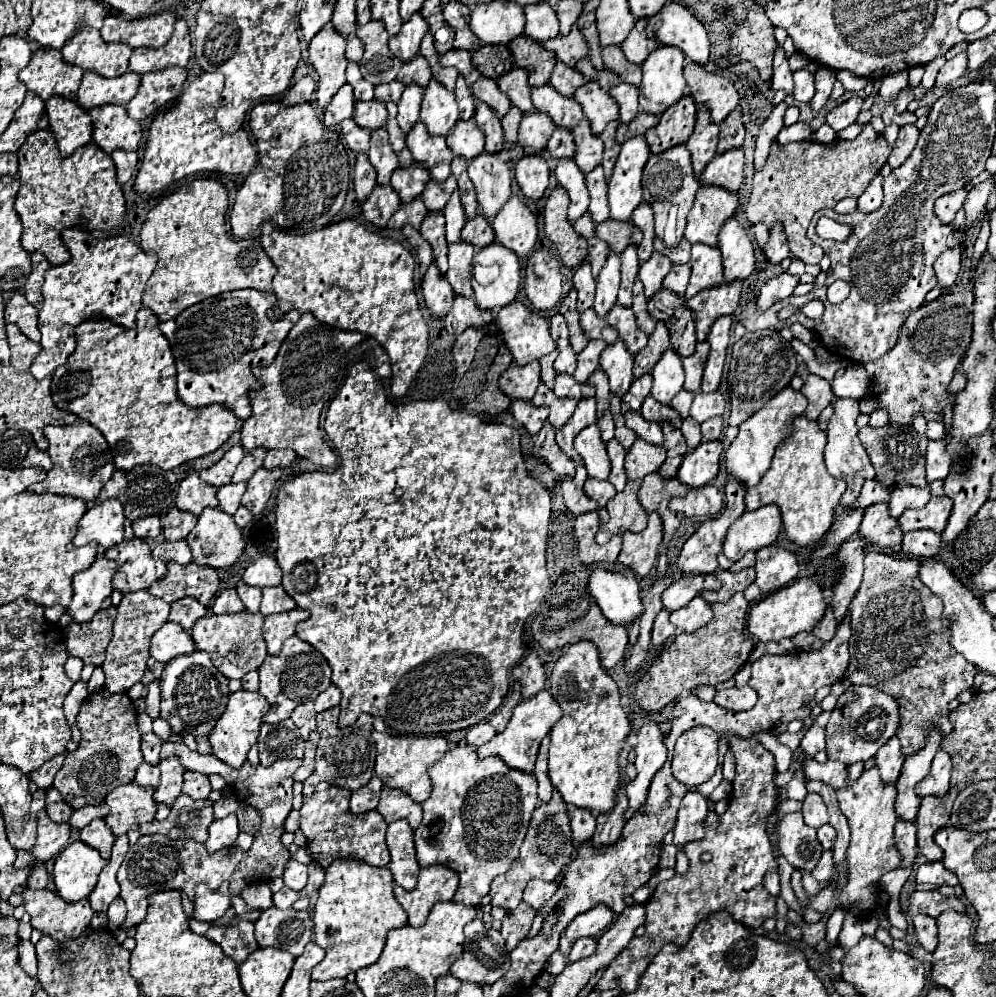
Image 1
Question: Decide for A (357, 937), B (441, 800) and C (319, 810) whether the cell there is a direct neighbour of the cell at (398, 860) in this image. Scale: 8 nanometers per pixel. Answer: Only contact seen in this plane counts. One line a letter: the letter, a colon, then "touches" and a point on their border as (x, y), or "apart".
A: touches (391, 874)
B: touches (415, 850)
C: touches (386, 845)

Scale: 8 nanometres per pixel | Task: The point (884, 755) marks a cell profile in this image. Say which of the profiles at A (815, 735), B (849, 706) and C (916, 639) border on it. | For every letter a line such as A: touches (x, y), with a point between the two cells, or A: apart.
A: apart
B: touches (883, 744)
C: touches (901, 745)

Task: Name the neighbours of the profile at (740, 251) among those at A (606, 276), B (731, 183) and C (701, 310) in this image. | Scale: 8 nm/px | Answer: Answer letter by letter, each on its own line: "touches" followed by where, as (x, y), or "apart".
A: apart
B: apart
C: touches (731, 283)

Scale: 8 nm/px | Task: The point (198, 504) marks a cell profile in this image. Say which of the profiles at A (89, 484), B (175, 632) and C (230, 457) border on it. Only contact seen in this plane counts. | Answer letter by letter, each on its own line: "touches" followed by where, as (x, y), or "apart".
A: apart
B: apart
C: touches (206, 482)

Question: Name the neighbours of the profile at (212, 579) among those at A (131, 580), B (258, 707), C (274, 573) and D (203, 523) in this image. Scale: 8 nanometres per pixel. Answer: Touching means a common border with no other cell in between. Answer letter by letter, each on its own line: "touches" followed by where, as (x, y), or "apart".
A: touches (159, 580)
B: apart
C: apart
D: touches (206, 565)

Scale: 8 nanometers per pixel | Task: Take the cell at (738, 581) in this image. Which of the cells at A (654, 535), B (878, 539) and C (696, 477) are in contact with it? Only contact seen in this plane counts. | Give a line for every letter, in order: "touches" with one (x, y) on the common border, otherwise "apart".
A: apart
B: apart
C: apart

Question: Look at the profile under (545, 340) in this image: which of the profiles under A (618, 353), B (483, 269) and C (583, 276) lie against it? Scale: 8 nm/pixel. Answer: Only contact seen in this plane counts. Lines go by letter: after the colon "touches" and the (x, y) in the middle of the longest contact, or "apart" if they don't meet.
A: apart
B: touches (506, 305)
C: apart

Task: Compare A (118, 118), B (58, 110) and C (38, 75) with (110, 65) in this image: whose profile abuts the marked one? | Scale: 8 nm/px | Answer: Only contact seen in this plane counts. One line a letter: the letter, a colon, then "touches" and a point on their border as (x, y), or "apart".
A: apart
B: apart
C: touches (70, 64)

